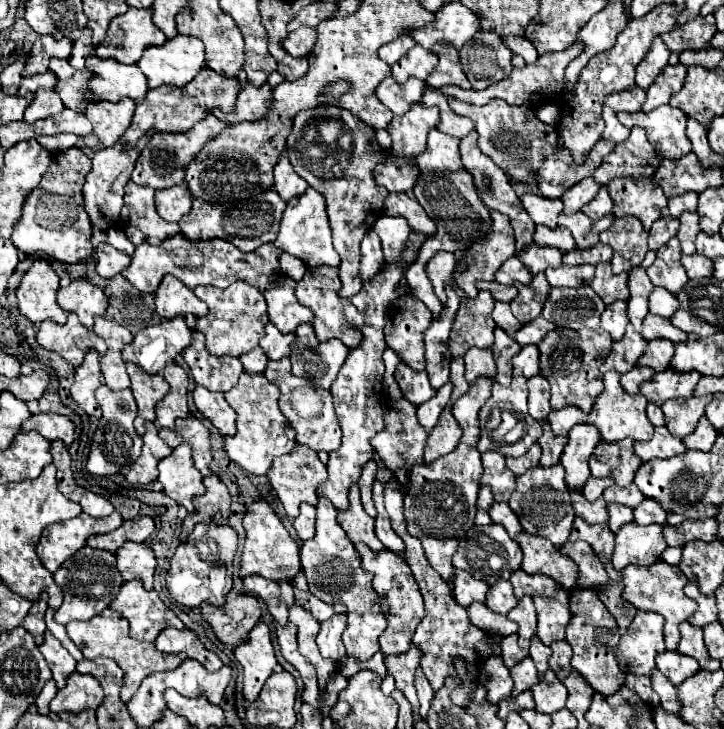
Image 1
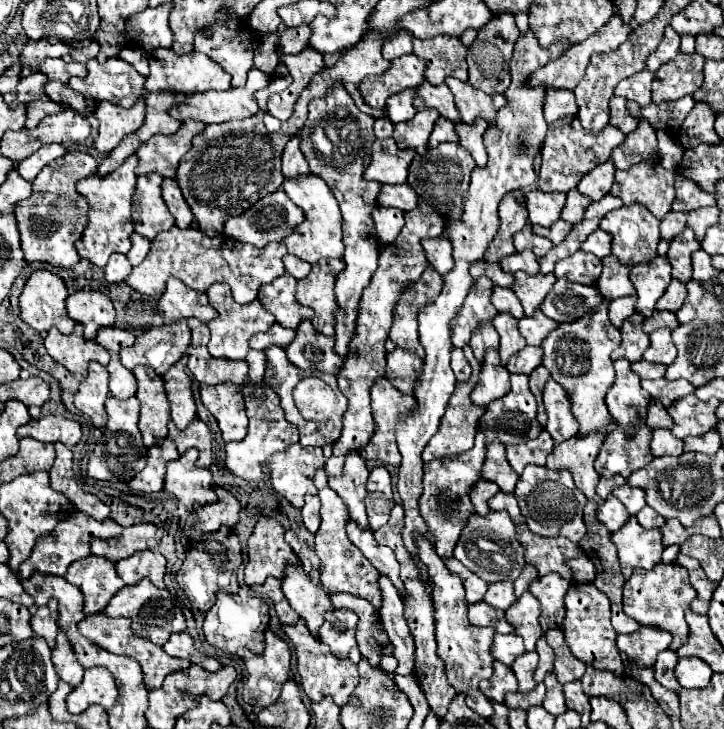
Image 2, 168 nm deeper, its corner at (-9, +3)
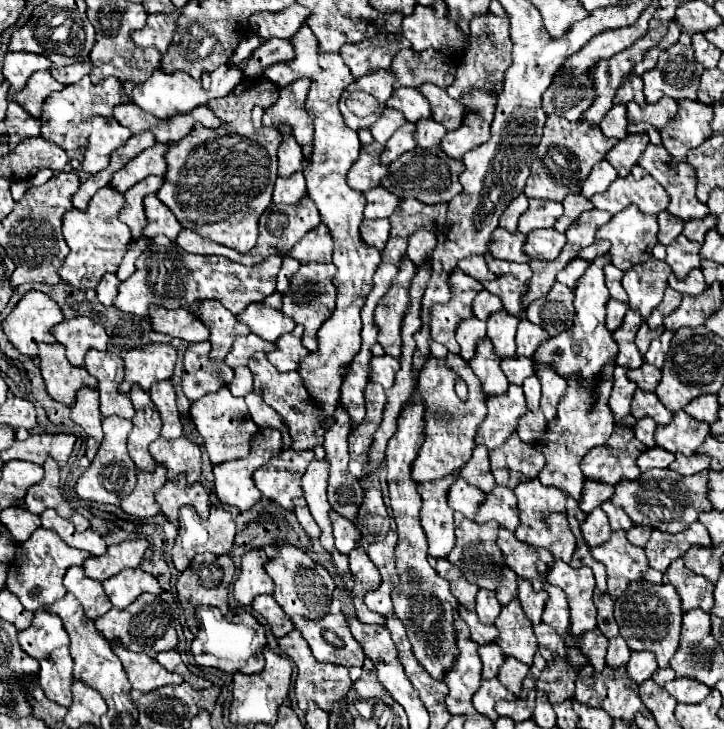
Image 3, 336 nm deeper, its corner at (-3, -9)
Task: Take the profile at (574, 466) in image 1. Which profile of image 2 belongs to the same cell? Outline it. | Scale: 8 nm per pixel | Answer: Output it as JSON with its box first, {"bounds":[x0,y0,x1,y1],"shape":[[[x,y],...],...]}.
{"bounds":[542,296,620,434],"shape":[[[602,296],[602,302],[596,310],[586,314],[580,320],[558,324],[544,342],[542,342],[542,364],[550,370],[552,378],[568,388],[572,400],[572,414],[580,424],[580,432],[586,434],[590,430],[606,428],[612,422],[612,416],[606,408],[606,392],[614,384],[614,366],[612,366],[612,350],[620,346],[620,330],[608,320],[608,304],[610,300]]]}

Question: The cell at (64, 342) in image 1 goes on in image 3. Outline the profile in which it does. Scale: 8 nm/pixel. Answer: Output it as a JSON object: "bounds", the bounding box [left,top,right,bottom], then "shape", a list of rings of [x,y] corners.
{"bounds":[40,344,98,406],"shape":[[[42,344],[40,372],[50,396],[68,406],[74,404],[78,388],[98,388],[98,380],[94,380],[86,368],[74,366],[66,360],[66,348],[62,348],[62,344]]]}

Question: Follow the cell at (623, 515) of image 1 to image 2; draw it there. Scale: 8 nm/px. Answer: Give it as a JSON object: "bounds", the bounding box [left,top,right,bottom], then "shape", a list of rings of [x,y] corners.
{"bounds":[596,496,630,532],"shape":[[[608,496],[604,500],[604,504],[598,506],[596,510],[596,518],[598,522],[602,522],[610,532],[622,528],[622,524],[630,518],[626,512],[624,512],[624,504],[620,504],[620,500],[616,500],[616,496]]]}

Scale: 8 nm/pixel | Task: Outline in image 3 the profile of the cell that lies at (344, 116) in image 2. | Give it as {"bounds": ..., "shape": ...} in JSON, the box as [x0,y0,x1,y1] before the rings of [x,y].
{"bounds":[264,26,380,416],"shape":[[[302,26],[300,32],[290,40],[294,44],[294,60],[274,64],[266,68],[264,76],[272,80],[279,88],[283,88],[294,80],[310,78],[312,86],[306,98],[306,112],[310,114],[314,125],[314,148],[310,154],[310,160],[304,166],[304,176],[308,184],[308,196],[314,200],[322,220],[328,224],[332,238],[334,238],[334,266],[338,268],[338,274],[334,276],[334,286],[338,292],[336,308],[330,314],[330,318],[322,324],[318,330],[318,350],[306,356],[300,364],[300,376],[304,378],[306,388],[310,394],[322,402],[324,412],[328,416],[334,414],[340,398],[342,388],[342,368],[354,360],[360,348],[360,332],[362,332],[362,320],[360,310],[366,302],[366,296],[372,288],[372,276],[376,272],[376,266],[380,262],[380,252],[376,248],[370,248],[362,236],[360,236],[360,222],[364,220],[364,194],[358,190],[352,190],[348,186],[346,174],[350,172],[350,164],[358,160],[358,152],[362,148],[358,140],[358,132],[348,128],[344,124],[344,118],[338,110],[340,94],[354,82],[350,68],[346,68],[340,54],[320,54],[316,52],[316,40],[308,26]]]}

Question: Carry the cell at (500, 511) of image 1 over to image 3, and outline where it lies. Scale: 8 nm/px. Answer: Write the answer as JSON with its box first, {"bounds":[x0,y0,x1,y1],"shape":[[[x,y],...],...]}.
{"bounds":[474,486,518,532],"shape":[[[496,486],[490,494],[486,494],[486,500],[480,506],[478,516],[474,520],[478,524],[496,520],[502,528],[508,528],[510,532],[514,532],[518,526],[518,508],[516,508],[514,492],[510,488]]]}

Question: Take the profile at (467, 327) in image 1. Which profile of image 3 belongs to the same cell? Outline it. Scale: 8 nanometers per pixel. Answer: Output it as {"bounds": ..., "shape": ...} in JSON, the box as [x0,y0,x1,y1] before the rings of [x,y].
{"bounds":[432,270,482,354],"shape":[[[454,270],[452,278],[452,298],[448,304],[436,304],[432,308],[432,338],[448,348],[448,352],[458,354],[458,342],[454,338],[454,332],[462,320],[474,318],[472,312],[472,300],[482,290],[482,284],[470,276],[466,276],[462,270]]]}

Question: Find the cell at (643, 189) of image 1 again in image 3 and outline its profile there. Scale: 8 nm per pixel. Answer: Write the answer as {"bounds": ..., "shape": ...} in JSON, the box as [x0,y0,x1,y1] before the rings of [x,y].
{"bounds":[590,166,668,216],"shape":[[[634,166],[626,178],[614,180],[610,188],[594,198],[590,198],[598,210],[616,214],[630,204],[636,204],[642,214],[658,216],[668,208],[666,190],[656,184],[656,180],[642,168]]]}

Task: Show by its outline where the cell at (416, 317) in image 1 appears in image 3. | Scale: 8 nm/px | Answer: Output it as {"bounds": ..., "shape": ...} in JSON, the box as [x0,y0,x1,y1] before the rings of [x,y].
{"bounds":[374,258,416,358],"shape":[[[404,258],[400,264],[400,272],[394,278],[394,284],[374,310],[374,322],[380,330],[378,344],[384,348],[388,356],[394,358],[402,356],[400,324],[404,320],[406,308],[410,306],[410,280],[414,278],[414,272],[416,264],[410,264],[410,260]]]}

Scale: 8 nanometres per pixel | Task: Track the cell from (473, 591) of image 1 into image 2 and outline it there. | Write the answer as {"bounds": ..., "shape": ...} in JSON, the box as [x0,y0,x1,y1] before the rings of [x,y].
{"bounds":[444,556,488,604],"shape":[[[454,556],[446,558],[444,562],[448,564],[448,568],[450,568],[452,572],[456,572],[456,574],[462,578],[464,588],[466,588],[466,600],[468,600],[468,604],[480,602],[482,596],[484,596],[484,592],[486,592],[486,588],[488,588],[488,584],[486,584],[484,580],[480,580],[474,572],[470,572],[470,570],[468,570],[462,562],[458,562]]]}

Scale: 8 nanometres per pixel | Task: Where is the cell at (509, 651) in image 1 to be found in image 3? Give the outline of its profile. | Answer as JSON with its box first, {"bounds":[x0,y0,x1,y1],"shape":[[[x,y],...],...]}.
{"bounds":[478,644,504,680],"shape":[[[484,644],[478,648],[480,650],[480,658],[482,658],[482,664],[484,664],[484,670],[482,670],[482,678],[484,680],[490,680],[494,676],[498,676],[498,670],[504,662],[504,654],[502,650],[498,648],[498,644]]]}

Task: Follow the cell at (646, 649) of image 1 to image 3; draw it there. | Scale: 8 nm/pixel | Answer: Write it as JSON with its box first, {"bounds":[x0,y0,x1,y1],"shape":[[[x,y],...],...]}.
{"bounds":[626,652,658,684],"shape":[[[632,652],[630,662],[626,664],[626,672],[636,684],[642,684],[644,680],[648,680],[656,670],[658,670],[658,664],[652,652]]]}

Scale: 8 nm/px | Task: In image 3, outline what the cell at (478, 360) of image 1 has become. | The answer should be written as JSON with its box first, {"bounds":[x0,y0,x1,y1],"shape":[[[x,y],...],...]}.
{"bounds":[456,320,486,360],"shape":[[[464,320],[462,324],[458,324],[456,330],[456,340],[460,344],[460,356],[464,360],[472,360],[478,342],[486,338],[486,322],[482,320]]]}

